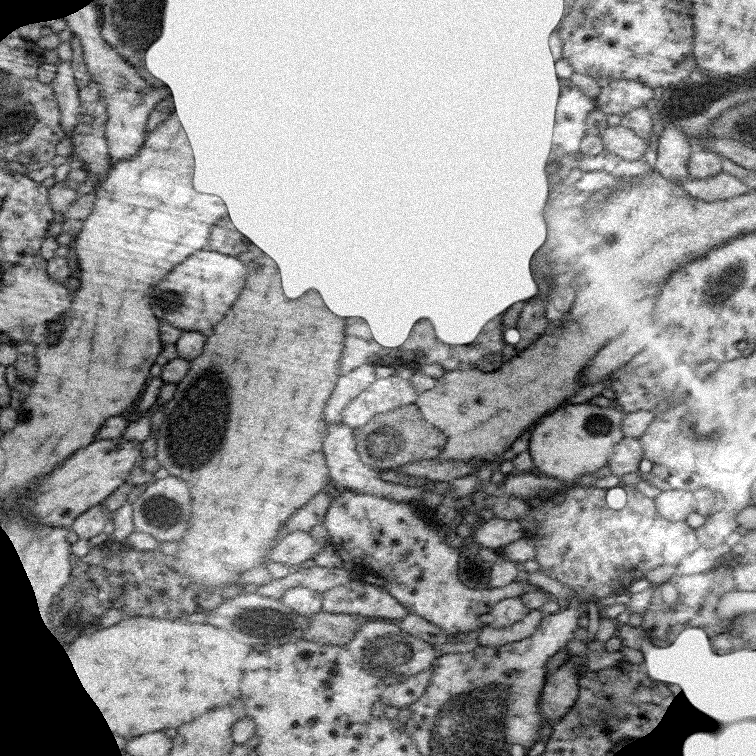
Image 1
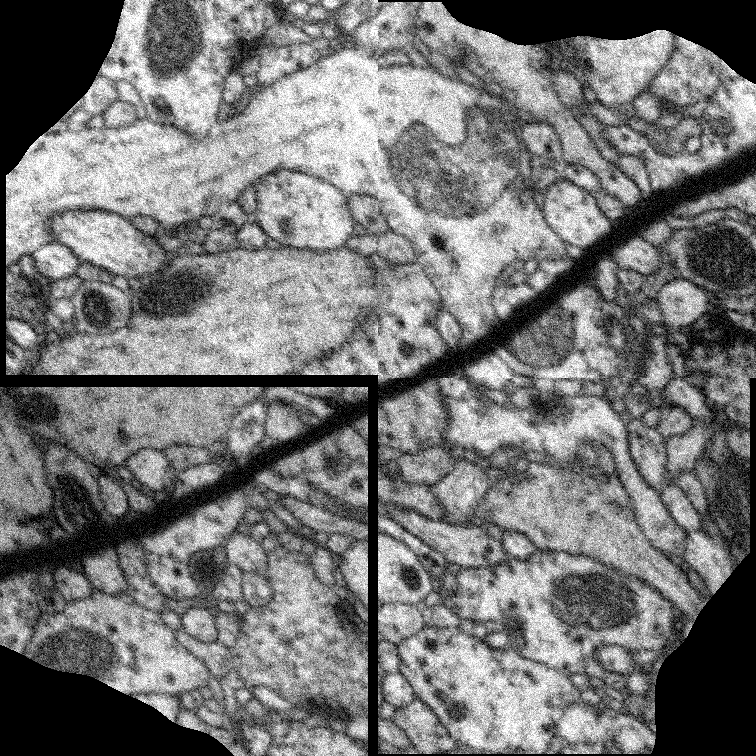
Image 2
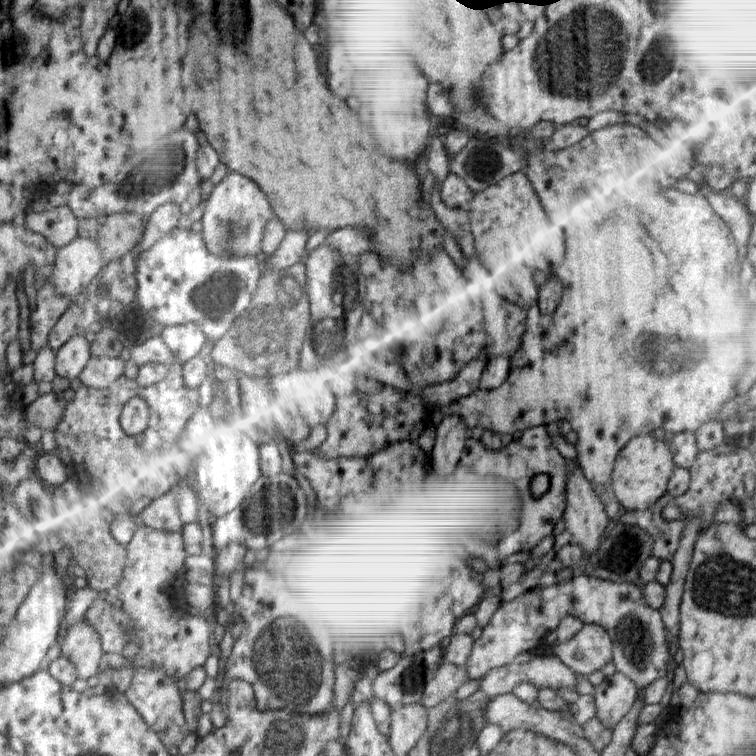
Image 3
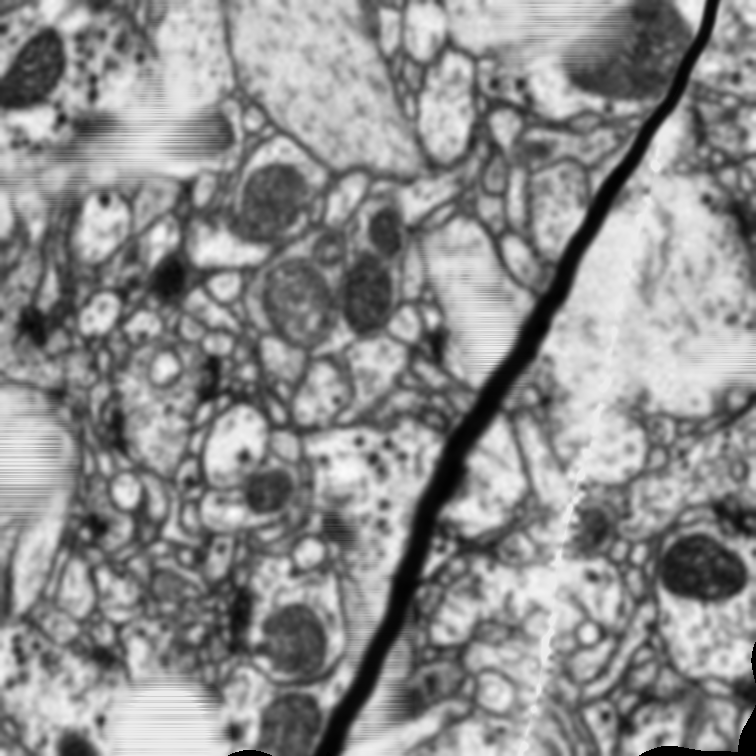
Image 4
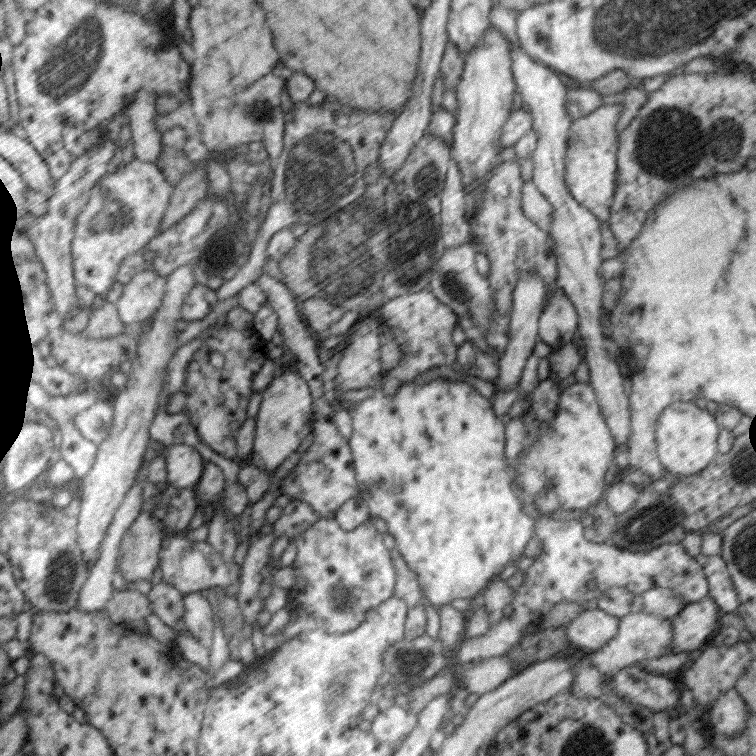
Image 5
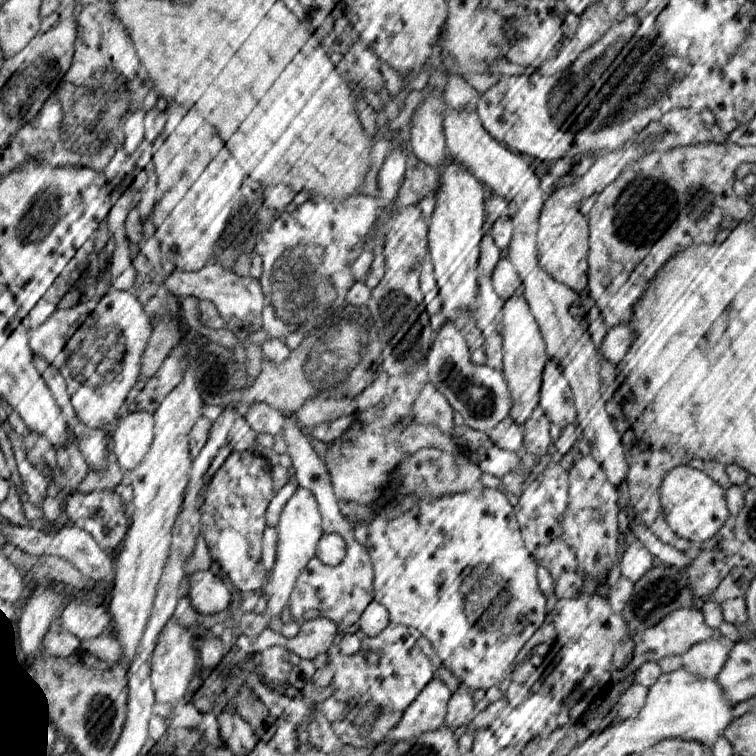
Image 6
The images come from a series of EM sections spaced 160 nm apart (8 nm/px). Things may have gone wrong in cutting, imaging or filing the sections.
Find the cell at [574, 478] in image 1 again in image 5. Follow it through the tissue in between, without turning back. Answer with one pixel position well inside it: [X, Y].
[286, 417]

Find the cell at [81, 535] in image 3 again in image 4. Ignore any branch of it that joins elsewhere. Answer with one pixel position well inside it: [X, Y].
[115, 529]

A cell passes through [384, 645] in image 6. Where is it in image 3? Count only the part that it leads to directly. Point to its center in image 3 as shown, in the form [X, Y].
[282, 645]

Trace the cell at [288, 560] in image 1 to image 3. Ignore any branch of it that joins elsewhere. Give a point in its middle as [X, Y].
[236, 217]

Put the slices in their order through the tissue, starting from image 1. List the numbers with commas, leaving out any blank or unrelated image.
1, 2, 3, 4, 5, 6

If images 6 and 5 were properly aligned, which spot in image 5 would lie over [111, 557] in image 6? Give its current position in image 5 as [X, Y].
[104, 418]

